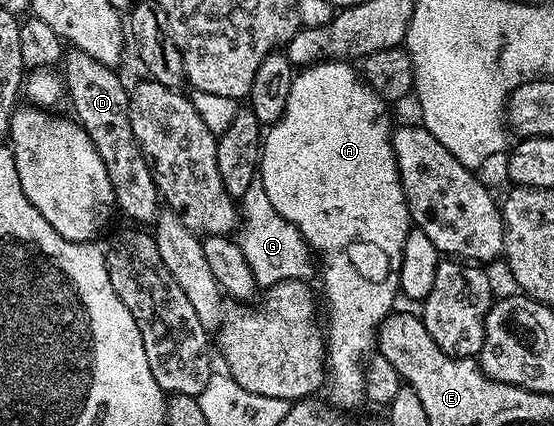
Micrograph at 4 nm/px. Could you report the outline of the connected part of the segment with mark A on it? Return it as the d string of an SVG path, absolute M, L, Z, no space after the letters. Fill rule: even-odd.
M326 59L323 61L317 61L303 69L297 70L292 77L292 84L290 85L290 97L286 97L286 109L284 115L277 123L271 124L267 128L266 134L262 139L262 150L260 152L260 169L258 172L258 181L266 189L266 197L270 197L270 205L274 205L274 209L278 209L278 213L282 213L282 217L286 217L286 221L290 221L296 225L296 228L302 233L304 240L308 242L309 248L313 252L318 253L318 279L324 282L324 299L322 295L322 303L328 306L328 327L326 323L326 391L328 389L328 399L336 407L356 407L359 403L365 402L364 398L364 364L368 362L370 356L373 354L376 347L376 333L380 329L380 322L385 319L386 316L393 314L394 308L397 306L396 299L398 300L398 292L400 290L400 266L402 265L402 245L406 243L406 237L410 230L410 216L408 213L408 206L406 205L406 197L404 196L404 190L400 184L400 178L398 177L398 165L396 164L396 158L394 157L394 149L392 148L392 132L394 130L394 122L388 116L389 104L382 98L381 95L369 83L364 82L363 74L359 70L356 71L352 68L353 64L348 61L341 61L339 59Z

